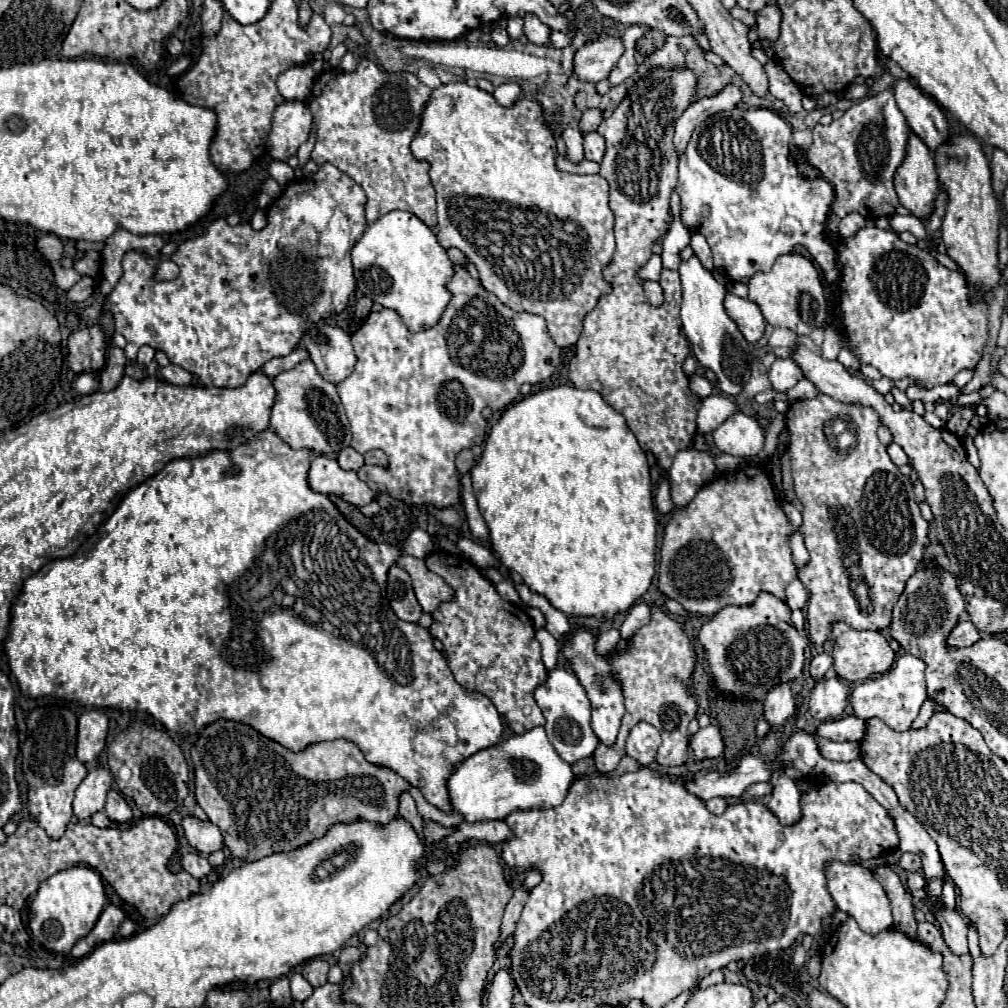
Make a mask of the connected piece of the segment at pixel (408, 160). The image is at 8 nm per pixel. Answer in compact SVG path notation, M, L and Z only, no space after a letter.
M363 59L353 73L323 73L313 85L313 95L309 101L311 113L317 119L317 141L311 153L311 159L321 163L331 163L357 181L367 193L367 223L377 221L381 215L401 209L417 215L427 227L437 227L435 213L435 191L427 175L427 163L413 159L409 143L419 127L419 115L431 95L431 89L423 85L413 73L387 73L381 71L373 61Z

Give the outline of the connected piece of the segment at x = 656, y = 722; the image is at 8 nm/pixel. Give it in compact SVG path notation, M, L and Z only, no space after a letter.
M653 605L651 621L629 639L627 651L615 657L611 665L615 677L623 685L627 713L623 715L617 741L613 745L599 743L599 747L595 749L593 759L597 771L611 773L617 769L617 763L625 755L625 739L629 731L641 721L647 721L661 731L663 743L657 751L657 761L661 765L683 765L689 751L687 725L697 715L697 703L689 693L689 679L695 667L695 655L691 651L691 641L683 633L679 623L669 619L661 607Z

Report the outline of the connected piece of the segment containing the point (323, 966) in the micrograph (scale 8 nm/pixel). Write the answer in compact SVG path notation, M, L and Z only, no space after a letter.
M311 959L303 965L303 971L301 975L313 985L313 987L319 987L327 981L327 971L329 971L329 963L323 961L323 959Z

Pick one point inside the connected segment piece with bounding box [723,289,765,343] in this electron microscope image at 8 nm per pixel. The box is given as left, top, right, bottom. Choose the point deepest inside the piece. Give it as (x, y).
(746, 314)

